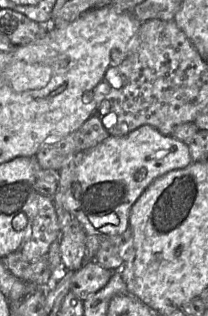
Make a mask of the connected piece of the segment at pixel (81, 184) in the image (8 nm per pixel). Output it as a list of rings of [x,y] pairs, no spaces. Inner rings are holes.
[[[149,125],[141,126],[123,136],[109,136],[77,159],[71,186],[65,196],[66,209],[87,235],[119,236],[128,229],[131,208],[149,185],[158,177],[173,170],[183,169],[191,162],[186,143],[163,135]]]

